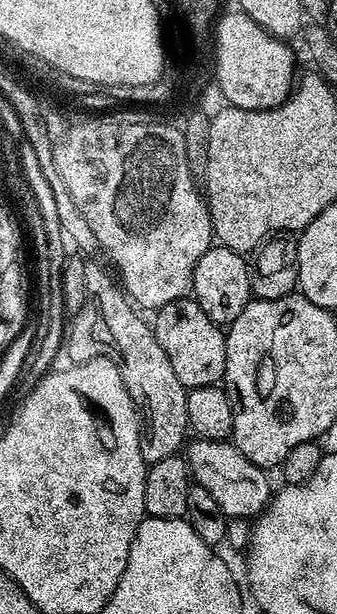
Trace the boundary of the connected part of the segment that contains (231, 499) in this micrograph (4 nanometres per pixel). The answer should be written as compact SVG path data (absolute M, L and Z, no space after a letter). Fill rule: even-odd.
M204 437L192 440L186 446L185 456L191 466L194 484L205 487L213 500L225 511L227 518L241 516L254 519L267 508L273 496L271 481L266 477L264 466L255 465L230 440L210 441Z

